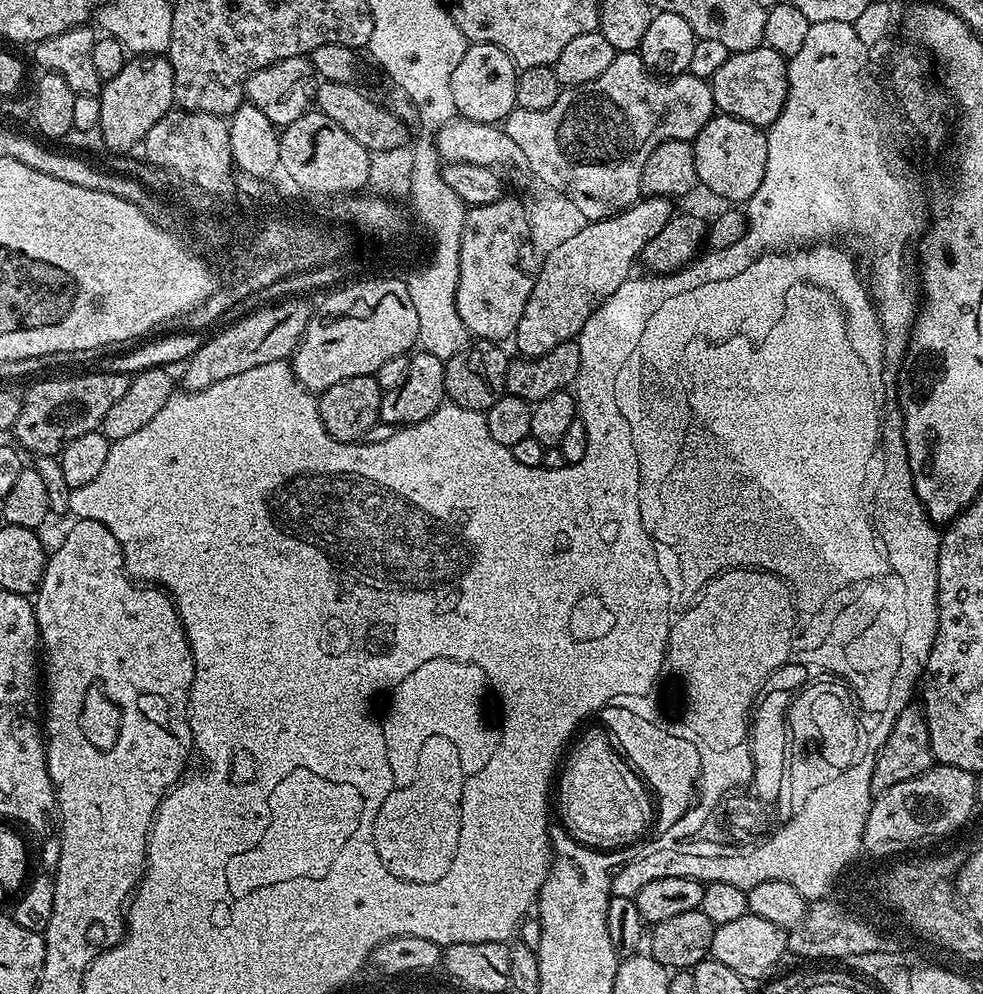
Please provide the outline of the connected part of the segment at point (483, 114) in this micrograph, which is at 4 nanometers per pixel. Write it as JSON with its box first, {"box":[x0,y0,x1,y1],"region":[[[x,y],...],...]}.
{"box":[450,43,517,125],"region":[[[469,43],[462,62],[458,62],[458,70],[454,70],[454,78],[450,78],[457,113],[467,120],[499,125],[516,107],[517,75],[516,64],[506,50],[493,44]]]}

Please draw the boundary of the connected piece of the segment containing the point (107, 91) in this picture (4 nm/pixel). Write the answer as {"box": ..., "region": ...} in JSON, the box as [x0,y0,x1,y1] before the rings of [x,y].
{"box":[100,55,176,152],"region":[[[133,55],[112,77],[103,81],[100,89],[101,141],[103,147],[113,148],[116,152],[124,152],[127,148],[139,145],[146,138],[150,126],[158,122],[158,118],[173,111],[176,95],[174,94],[174,70],[170,66],[167,55],[138,56]]]}

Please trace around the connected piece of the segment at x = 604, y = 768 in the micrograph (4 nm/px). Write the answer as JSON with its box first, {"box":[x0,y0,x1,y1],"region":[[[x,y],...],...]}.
{"box":[554,726,654,852],"region":[[[600,726],[587,728],[563,757],[554,808],[560,811],[559,823],[579,844],[602,852],[627,848],[635,845],[647,828],[649,831],[654,820],[654,796],[640,773],[618,751],[609,733]]]}

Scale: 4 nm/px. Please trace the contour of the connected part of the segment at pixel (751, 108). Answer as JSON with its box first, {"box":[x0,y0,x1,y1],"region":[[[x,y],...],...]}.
{"box":[710,46,788,129],"region":[[[767,46],[733,52],[710,83],[714,102],[723,115],[767,129],[782,114],[788,97],[788,60]]]}

